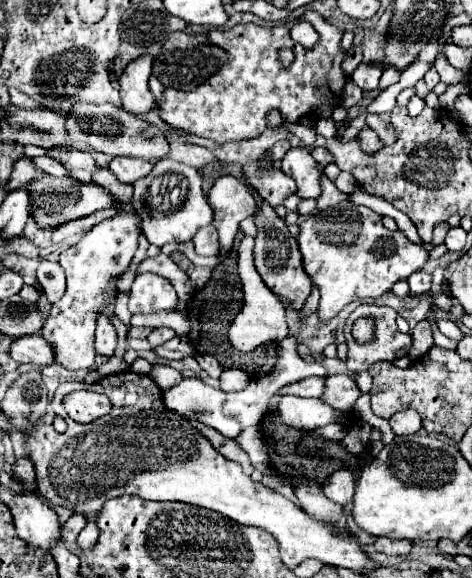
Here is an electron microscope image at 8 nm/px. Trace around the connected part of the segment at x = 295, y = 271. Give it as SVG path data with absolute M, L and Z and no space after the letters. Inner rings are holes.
M260 199L258 203L258 211L254 217L258 235L256 235L256 245L254 245L254 265L256 271L260 273L262 281L278 295L290 301L290 305L294 309L302 309L306 303L306 297L312 291L312 281L308 279L308 275L304 275L304 267L300 263L300 249L296 247L296 239L288 233L286 229L286 221L278 217L276 209L266 203L264 199Z

